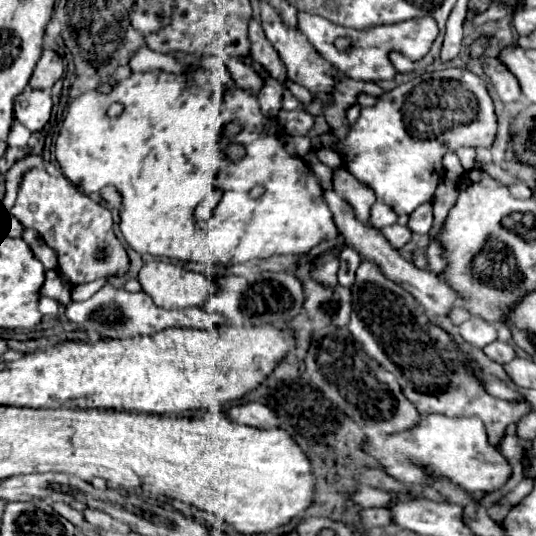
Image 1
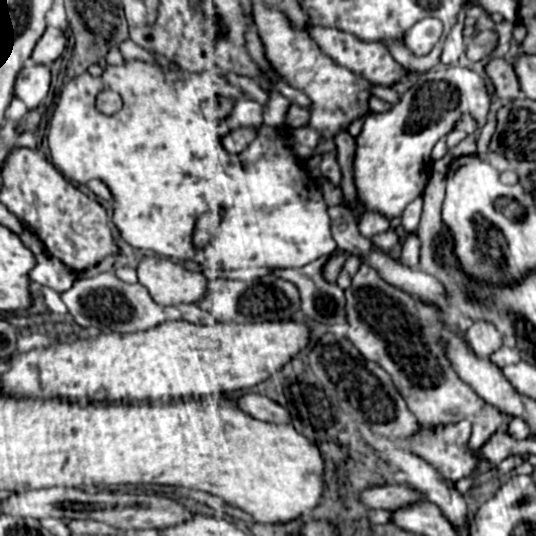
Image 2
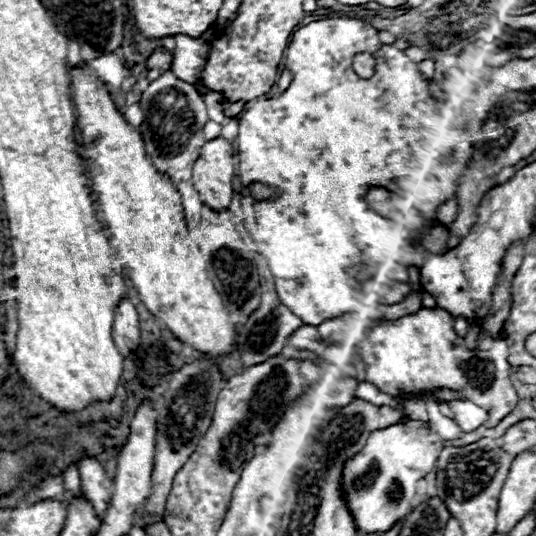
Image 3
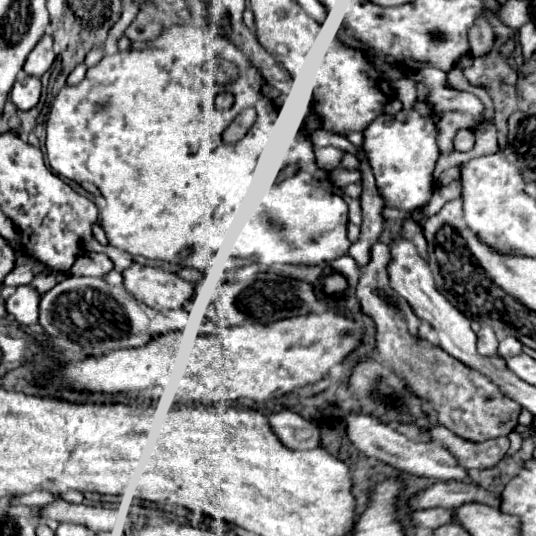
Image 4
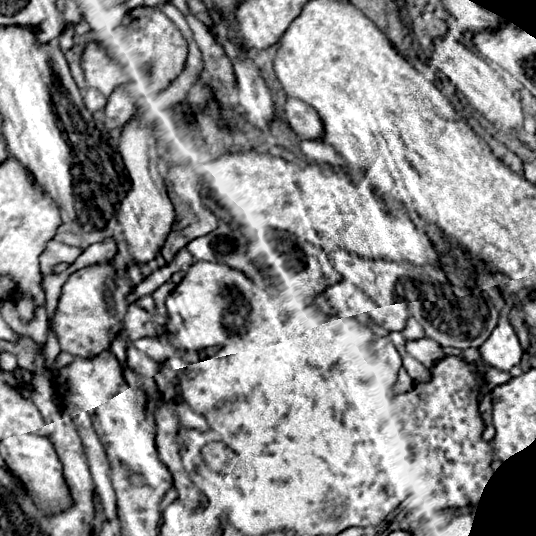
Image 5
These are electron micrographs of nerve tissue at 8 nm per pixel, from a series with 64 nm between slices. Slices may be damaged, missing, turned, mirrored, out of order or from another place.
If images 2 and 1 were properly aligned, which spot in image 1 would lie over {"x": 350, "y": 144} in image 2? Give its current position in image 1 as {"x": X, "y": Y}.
{"x": 348, "y": 133}

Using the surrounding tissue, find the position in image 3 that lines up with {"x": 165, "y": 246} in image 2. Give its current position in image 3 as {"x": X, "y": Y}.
{"x": 246, "y": 161}

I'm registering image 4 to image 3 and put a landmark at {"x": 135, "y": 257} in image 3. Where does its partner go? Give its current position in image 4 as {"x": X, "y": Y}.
{"x": 222, "y": 392}

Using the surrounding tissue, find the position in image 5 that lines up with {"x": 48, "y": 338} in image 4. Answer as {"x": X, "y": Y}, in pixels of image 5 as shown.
{"x": 496, "y": 304}

